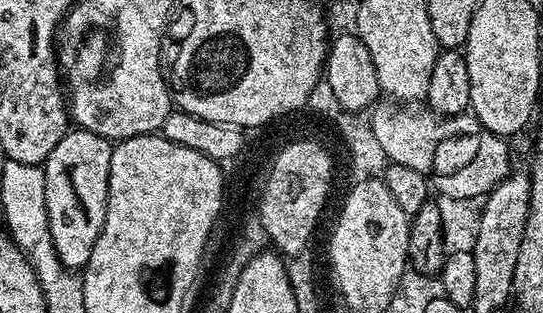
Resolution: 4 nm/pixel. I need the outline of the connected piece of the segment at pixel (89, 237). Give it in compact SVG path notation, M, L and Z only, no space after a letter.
M73 128L55 144L51 156L47 156L43 164L51 240L59 260L68 270L77 272L89 263L95 240L101 235L107 216L113 147L110 139Z

